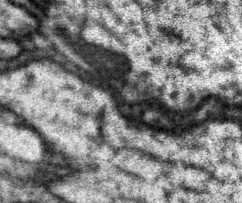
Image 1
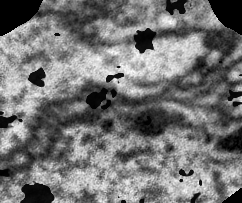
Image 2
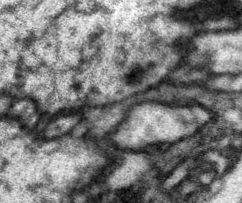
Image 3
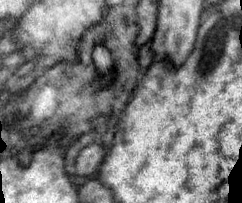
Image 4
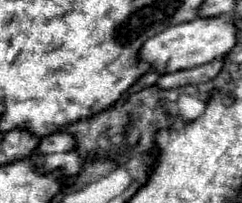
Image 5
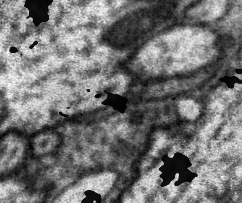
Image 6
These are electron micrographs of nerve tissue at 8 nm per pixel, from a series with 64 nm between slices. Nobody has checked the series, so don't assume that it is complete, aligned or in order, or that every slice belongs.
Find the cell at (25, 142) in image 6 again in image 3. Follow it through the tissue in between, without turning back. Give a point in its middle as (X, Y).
(24, 111)

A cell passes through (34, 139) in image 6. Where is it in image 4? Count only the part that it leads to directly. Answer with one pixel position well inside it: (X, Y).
(87, 162)

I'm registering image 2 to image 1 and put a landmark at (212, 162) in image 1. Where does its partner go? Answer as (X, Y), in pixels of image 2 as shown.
(10, 107)

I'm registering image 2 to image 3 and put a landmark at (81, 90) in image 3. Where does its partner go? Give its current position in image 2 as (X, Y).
(94, 131)

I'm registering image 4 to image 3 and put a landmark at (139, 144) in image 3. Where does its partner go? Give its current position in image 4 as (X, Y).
(85, 83)

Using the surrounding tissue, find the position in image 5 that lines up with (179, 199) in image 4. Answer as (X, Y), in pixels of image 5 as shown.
(17, 51)

